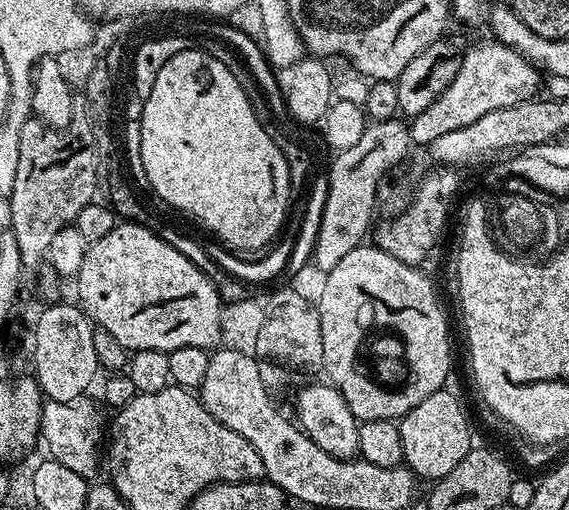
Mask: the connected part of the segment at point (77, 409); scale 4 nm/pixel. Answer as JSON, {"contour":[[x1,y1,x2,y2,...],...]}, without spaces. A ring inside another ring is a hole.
{"contour":[[85,395,76,400,47,400,40,417,40,429,42,441,45,441,53,460,65,464,78,475,92,479,98,471,98,459,100,457,101,460,102,457,102,435,104,433,105,436,106,433,106,417,104,421,103,404,90,398,91,396]]}

